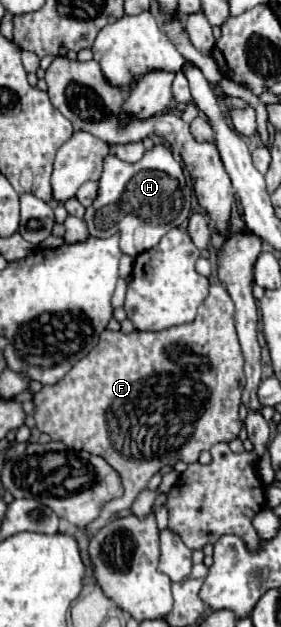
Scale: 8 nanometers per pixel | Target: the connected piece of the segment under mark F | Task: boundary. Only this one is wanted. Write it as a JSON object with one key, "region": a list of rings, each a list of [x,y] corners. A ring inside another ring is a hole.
{"region":[[[211,285],[209,297],[199,307],[193,323],[157,333],[133,331],[129,335],[105,329],[97,349],[77,361],[61,381],[43,385],[43,389],[33,395],[35,427],[41,433],[47,433],[53,441],[63,443],[69,449],[85,449],[91,455],[103,457],[121,475],[125,495],[105,505],[105,511],[101,513],[103,519],[111,519],[117,511],[127,511],[161,467],[173,467],[177,461],[195,463],[201,451],[211,449],[221,441],[229,443],[239,435],[239,401],[245,387],[245,375],[233,313],[235,307],[225,287]],[[171,389],[177,395],[167,395]]]}

